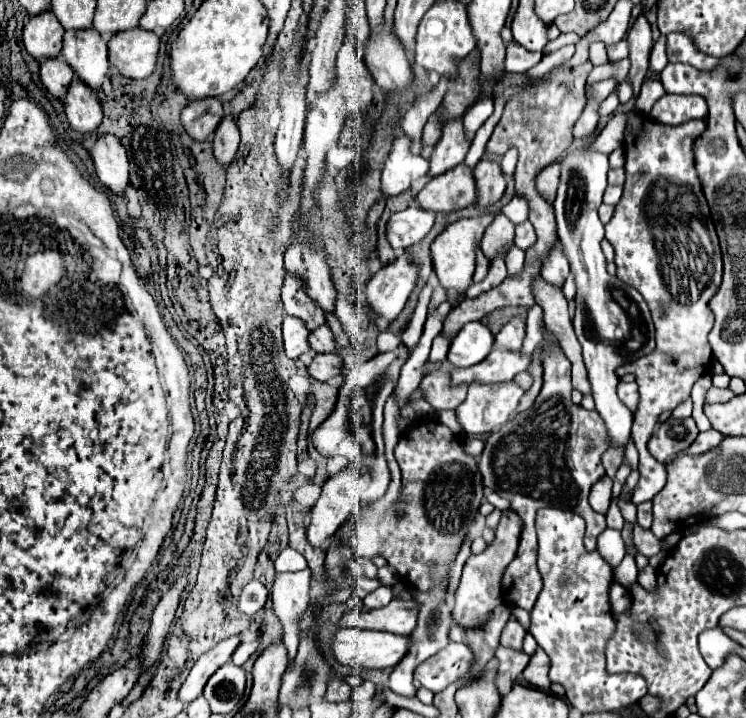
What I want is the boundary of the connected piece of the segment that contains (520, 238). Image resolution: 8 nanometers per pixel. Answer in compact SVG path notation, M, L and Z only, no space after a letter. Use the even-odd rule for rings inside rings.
M524 221L524 223L516 225L516 239L514 239L516 247L528 249L534 241L536 241L536 233L534 233L534 227L532 227L530 221Z

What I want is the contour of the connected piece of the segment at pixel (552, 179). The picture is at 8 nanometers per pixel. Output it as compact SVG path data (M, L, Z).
M554 163L550 167L546 167L540 175L538 175L538 191L542 193L542 197L546 197L548 201L554 201L556 197L556 189L558 189L558 177L560 177L560 167L562 163Z

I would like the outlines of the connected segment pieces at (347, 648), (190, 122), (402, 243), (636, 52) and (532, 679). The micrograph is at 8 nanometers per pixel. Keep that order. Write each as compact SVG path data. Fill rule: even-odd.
M338 629L332 643L334 655L340 663L350 667L384 669L396 667L410 651L410 637L386 631Z
M206 97L204 101L190 101L182 109L182 125L186 133L196 141L204 141L206 137L210 137L222 117L222 101L216 97Z
M416 203L408 209L394 213L388 221L388 241L396 251L404 251L422 241L434 227L436 213L420 209Z
M640 15L634 23L634 27L630 29L628 43L630 43L630 61L632 61L628 77L634 87L634 95L638 95L638 81L644 81L644 77L646 77L648 57L654 47L652 29L650 29L650 23L646 21L644 15Z
M536 649L536 653L530 657L528 667L524 669L522 677L536 689L548 691L550 689L550 679L548 679L548 669L550 669L550 661L544 653L544 649Z

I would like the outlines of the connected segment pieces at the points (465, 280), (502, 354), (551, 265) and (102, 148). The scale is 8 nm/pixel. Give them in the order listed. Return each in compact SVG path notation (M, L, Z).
M484 213L484 215L478 215L478 217L454 221L432 243L434 271L440 279L440 285L448 291L448 303L456 305L460 295L468 289L468 285L472 285L472 275L474 275L474 269L476 269L476 249L480 247L482 235L484 235L486 227L494 221L494 217L496 217L494 213Z
M494 349L482 363L474 367L464 367L464 369L452 369L452 385L460 383L472 383L472 381L482 381L482 383L502 383L514 379L516 373L528 369L532 363L532 355L524 353L510 353L510 351L500 351Z
M558 243L552 251L550 251L550 257L546 257L542 261L542 277L554 285L554 287L562 287L566 277L568 277L570 269L568 269L568 261L562 253L562 245Z
M104 135L94 143L90 155L96 167L98 179L112 193L124 195L130 185L130 177L128 177L126 149L120 145L120 141L114 135Z

